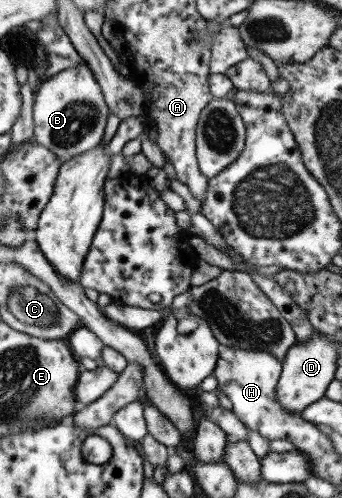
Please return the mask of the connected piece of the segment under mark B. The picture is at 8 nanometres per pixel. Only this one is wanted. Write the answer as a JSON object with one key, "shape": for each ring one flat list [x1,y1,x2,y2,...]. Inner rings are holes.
{"shape":[[82,59,77,66,47,79,39,87,34,98,32,117,33,141,47,148,61,162,94,149,103,138,110,110,99,83]]}

